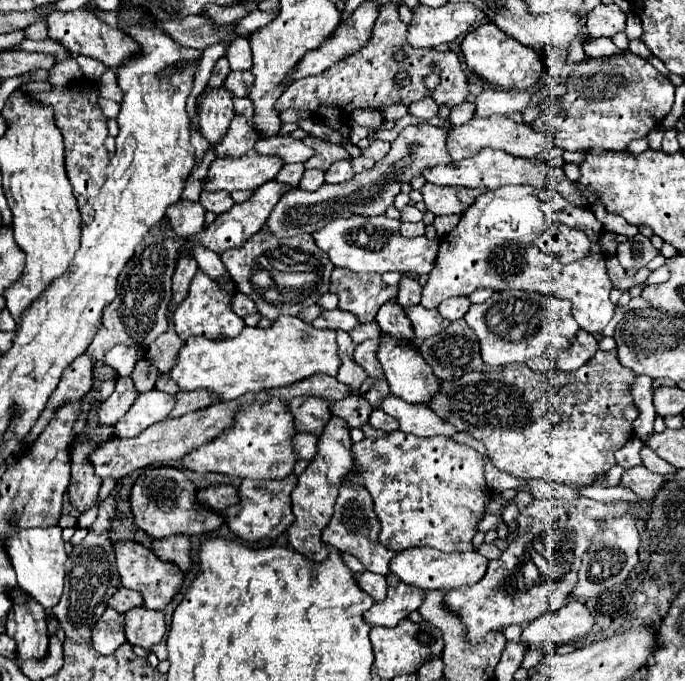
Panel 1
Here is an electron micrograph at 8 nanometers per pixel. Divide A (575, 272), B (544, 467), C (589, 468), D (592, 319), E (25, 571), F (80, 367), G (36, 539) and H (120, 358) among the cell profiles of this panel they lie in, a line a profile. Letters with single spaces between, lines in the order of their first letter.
A D
B C
E G
F
H

